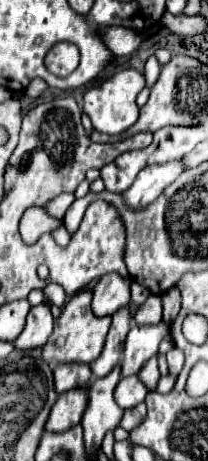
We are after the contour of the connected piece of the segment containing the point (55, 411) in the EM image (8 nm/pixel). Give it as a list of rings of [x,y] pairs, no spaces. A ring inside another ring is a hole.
[[[62,393],[52,407],[44,429],[50,433],[64,433],[82,421],[84,409],[86,393],[66,393],[66,395]]]

